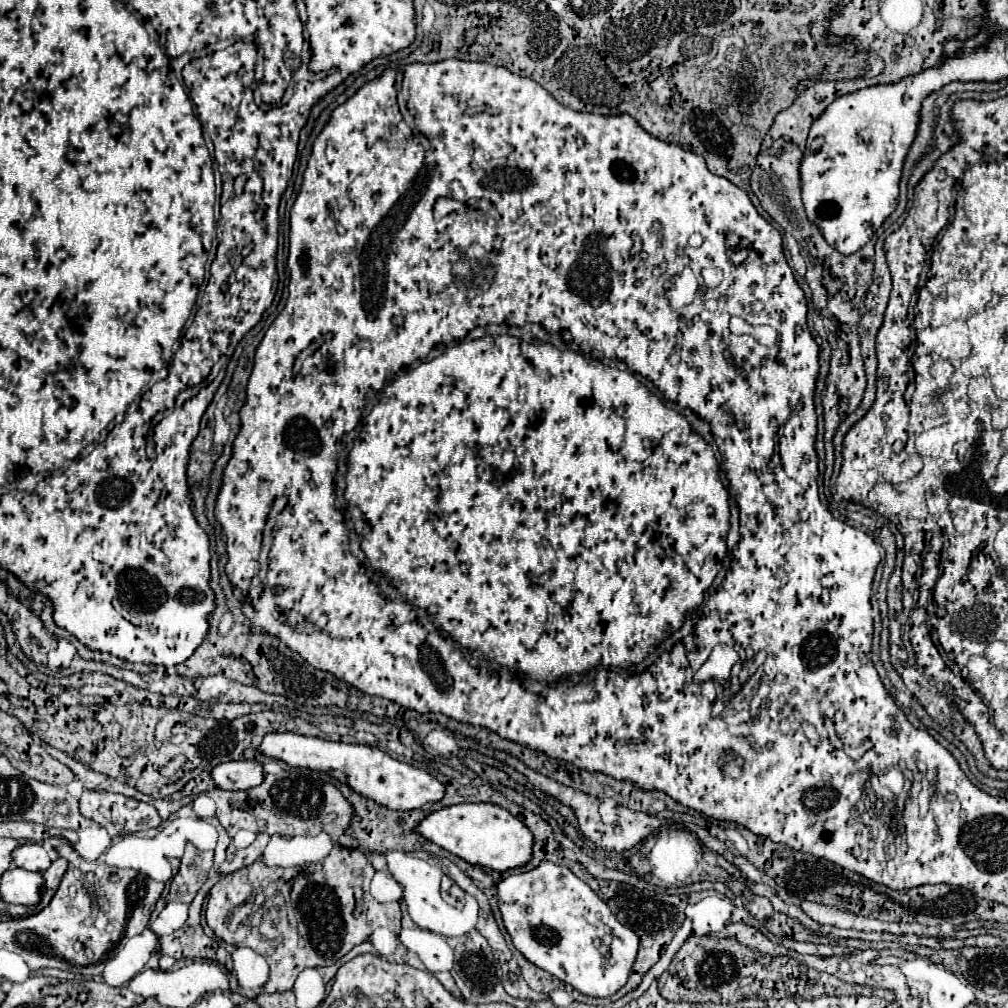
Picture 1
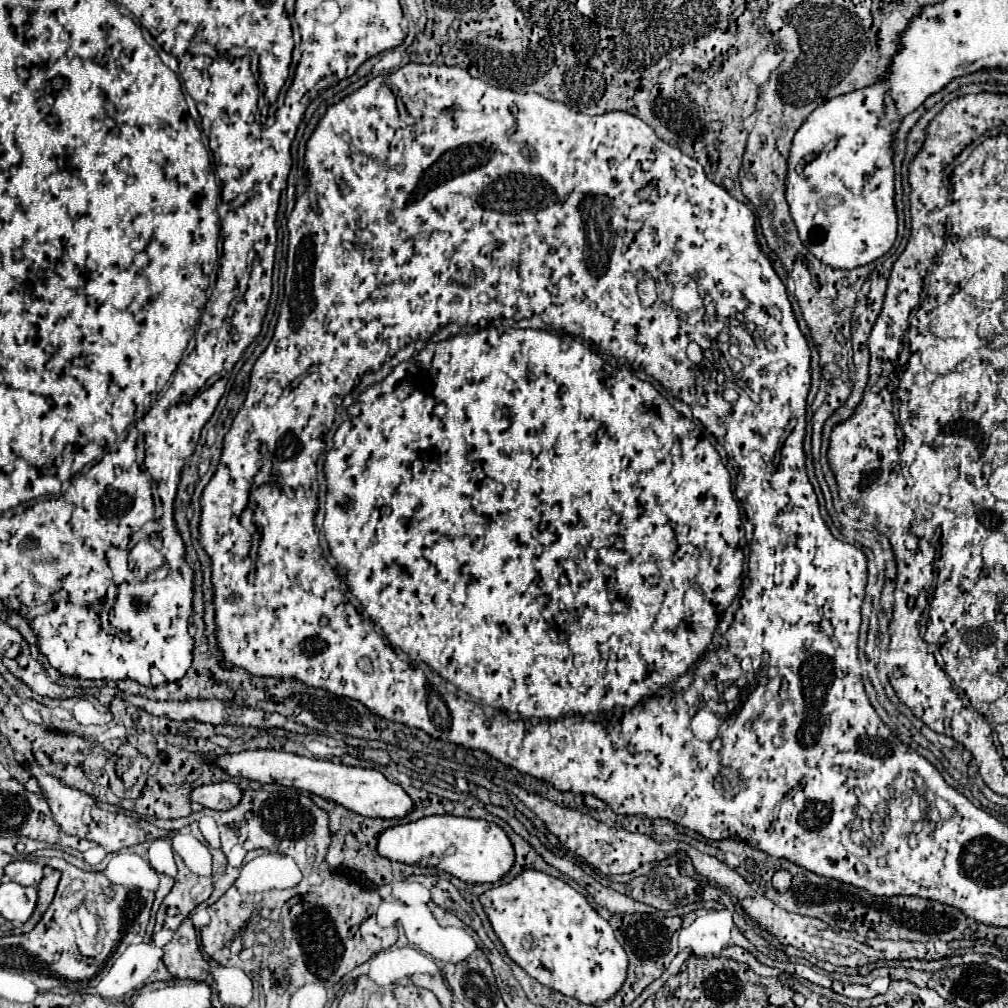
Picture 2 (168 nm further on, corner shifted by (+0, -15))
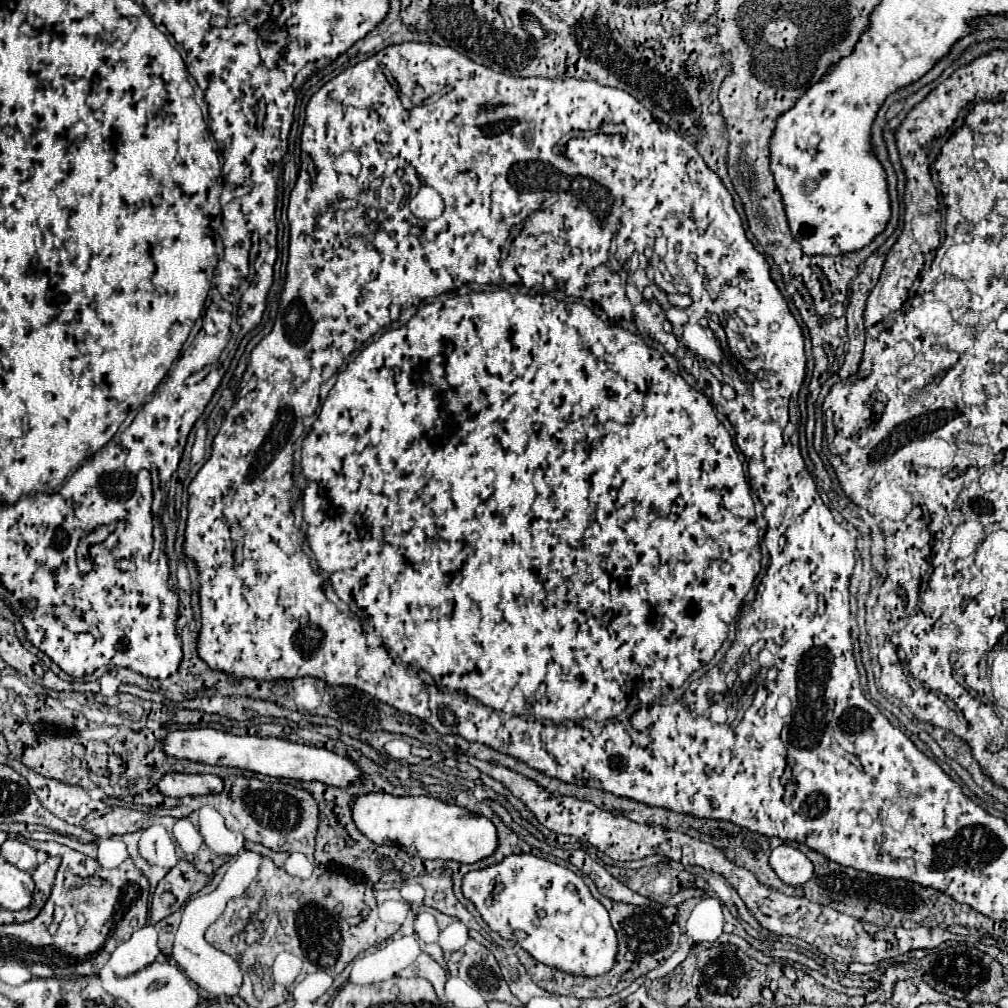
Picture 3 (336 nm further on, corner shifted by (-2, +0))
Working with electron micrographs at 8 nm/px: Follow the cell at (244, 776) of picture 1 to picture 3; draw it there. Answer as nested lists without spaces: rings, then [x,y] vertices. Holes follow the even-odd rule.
[[[171,773],[165,775],[157,783],[159,791],[169,797],[195,797],[195,795],[209,795],[221,793],[223,779],[219,775],[187,775],[187,773]]]

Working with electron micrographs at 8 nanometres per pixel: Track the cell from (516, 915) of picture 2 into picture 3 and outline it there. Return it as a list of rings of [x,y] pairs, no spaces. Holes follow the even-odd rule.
[[[509,855],[497,865],[467,873],[463,895],[475,903],[493,931],[521,945],[543,965],[585,977],[605,975],[613,969],[617,935],[609,913],[591,895],[583,877],[563,865],[535,855]]]

